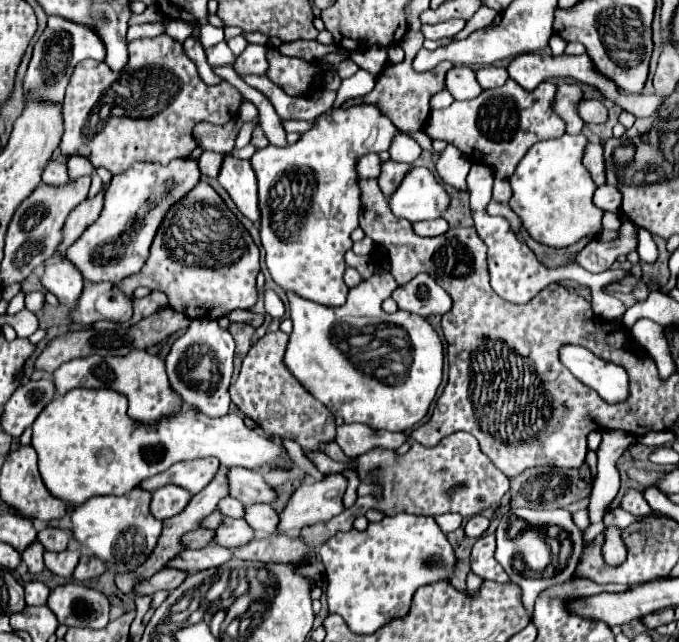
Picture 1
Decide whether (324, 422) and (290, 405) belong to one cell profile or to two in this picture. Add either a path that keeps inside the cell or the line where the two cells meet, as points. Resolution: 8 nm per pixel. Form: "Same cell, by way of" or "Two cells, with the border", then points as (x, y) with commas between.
Same cell, by way of (307, 409)

